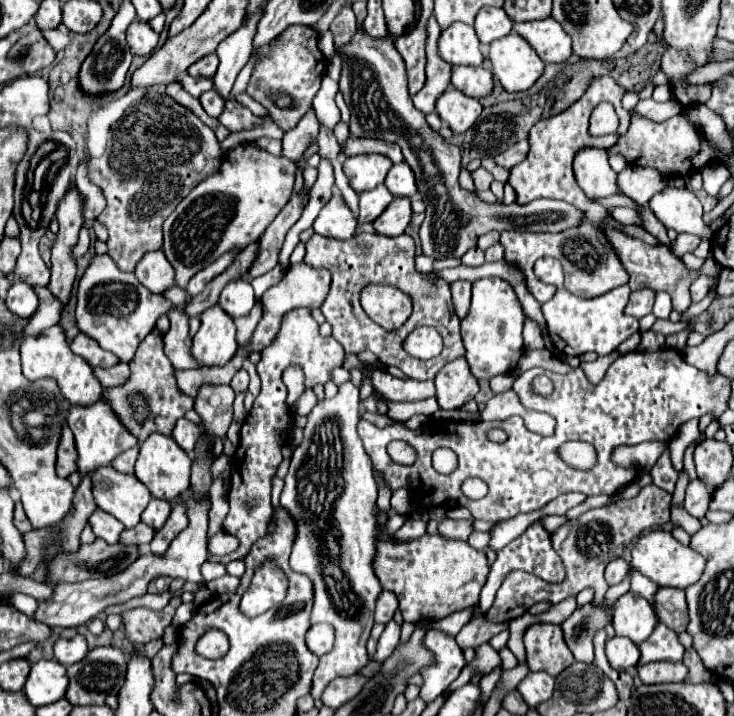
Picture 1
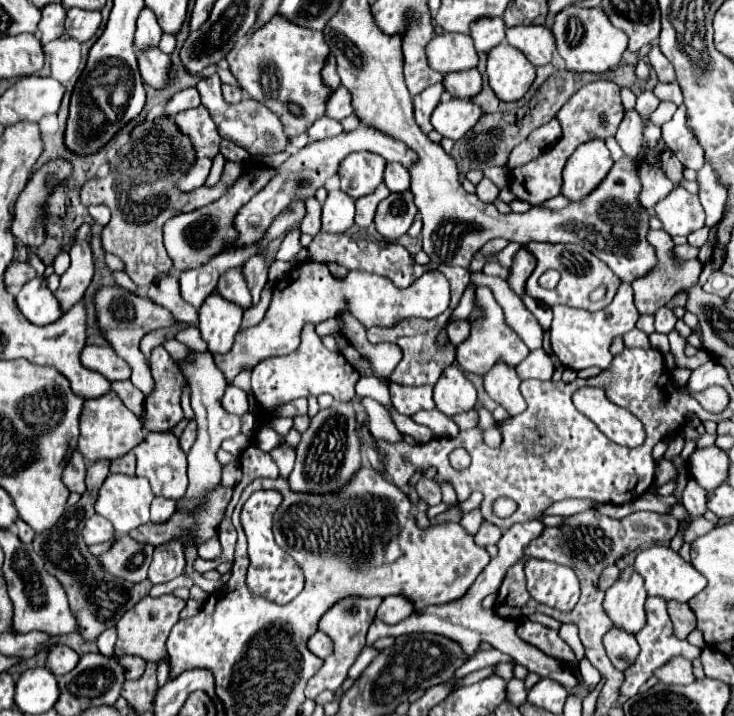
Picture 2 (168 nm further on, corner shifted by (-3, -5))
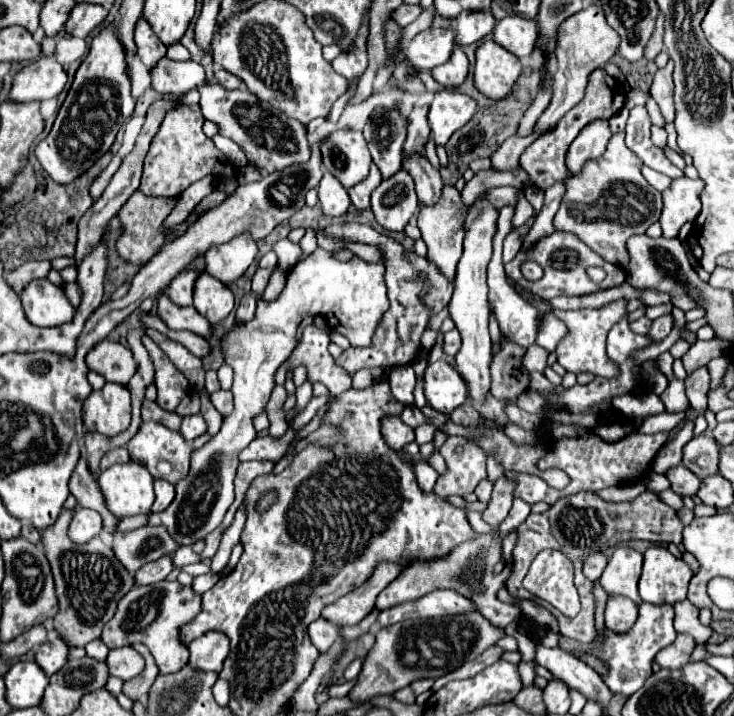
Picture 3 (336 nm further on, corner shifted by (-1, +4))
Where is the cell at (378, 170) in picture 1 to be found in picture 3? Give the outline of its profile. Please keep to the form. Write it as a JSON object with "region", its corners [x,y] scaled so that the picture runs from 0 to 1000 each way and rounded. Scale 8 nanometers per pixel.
{"region":[[[458,182],[439,201],[439,229],[474,265],[493,254],[507,229],[507,218],[493,184]]]}

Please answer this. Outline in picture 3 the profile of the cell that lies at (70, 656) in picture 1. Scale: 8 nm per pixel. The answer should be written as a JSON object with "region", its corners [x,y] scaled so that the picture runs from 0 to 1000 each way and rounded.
{"region":[[[68,891],[49,908],[49,925],[65,944],[79,939],[90,927],[90,922],[93,922],[93,905],[82,891]]]}

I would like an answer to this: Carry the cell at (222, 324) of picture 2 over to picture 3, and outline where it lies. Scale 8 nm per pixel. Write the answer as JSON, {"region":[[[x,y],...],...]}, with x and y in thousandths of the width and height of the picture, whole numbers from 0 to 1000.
{"region":[[[278,380],[264,399],[264,427],[292,455],[316,436],[319,411],[300,391]]]}

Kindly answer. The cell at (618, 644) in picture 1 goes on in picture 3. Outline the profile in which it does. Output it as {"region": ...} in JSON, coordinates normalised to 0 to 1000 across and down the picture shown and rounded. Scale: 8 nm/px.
{"region":[[[831,832],[826,844],[826,877],[837,883],[856,883],[869,863],[869,846],[850,832]]]}

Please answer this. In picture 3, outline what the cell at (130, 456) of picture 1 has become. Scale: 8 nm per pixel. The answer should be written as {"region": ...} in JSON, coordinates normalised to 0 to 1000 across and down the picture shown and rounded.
{"region":[[[172,623],[158,626],[158,628],[150,628],[150,631],[139,640],[139,645],[136,645],[136,656],[144,656],[144,654],[150,654],[153,648],[161,648],[161,645],[177,645],[177,634],[174,634]]]}

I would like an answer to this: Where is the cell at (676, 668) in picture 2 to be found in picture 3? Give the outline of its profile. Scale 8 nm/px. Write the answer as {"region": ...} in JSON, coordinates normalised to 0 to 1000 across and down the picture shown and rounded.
{"region":[[[924,885],[924,891],[902,905],[896,913],[894,913],[894,925],[899,927],[899,933],[910,933],[910,936],[924,936],[924,933],[932,933],[937,925],[940,925],[940,913],[948,902],[946,894],[940,894],[943,888],[935,888],[935,885]]]}

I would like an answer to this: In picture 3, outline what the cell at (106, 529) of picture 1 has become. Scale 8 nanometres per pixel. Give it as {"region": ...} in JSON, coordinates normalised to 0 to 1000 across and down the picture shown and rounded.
{"region":[[[106,709],[98,729],[95,729],[95,751],[106,760],[114,760],[120,754],[125,754],[128,749],[134,749],[139,740],[139,721],[134,721],[134,715],[123,712],[123,709]]]}

